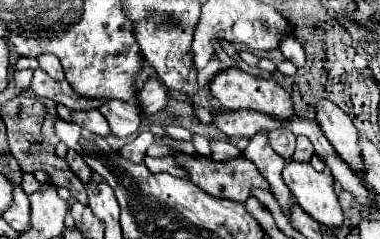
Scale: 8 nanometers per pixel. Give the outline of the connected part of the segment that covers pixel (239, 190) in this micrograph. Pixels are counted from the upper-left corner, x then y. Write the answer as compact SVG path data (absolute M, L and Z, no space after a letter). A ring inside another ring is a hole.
M175 153L175 161L181 169L185 169L185 173L189 175L189 179L203 189L205 193L211 193L215 197L229 197L233 201L245 201L251 197L251 193L255 189L263 189L263 191L271 191L269 183L265 181L265 177L257 171L257 167L253 165L253 161L245 159L245 157L235 157L229 161L215 161L211 157L193 157L187 153Z

